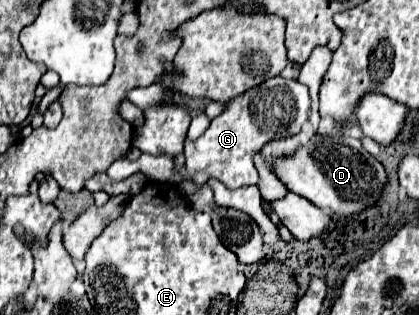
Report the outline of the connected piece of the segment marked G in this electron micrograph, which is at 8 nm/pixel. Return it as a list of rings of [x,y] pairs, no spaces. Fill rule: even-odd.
[[[283,76],[269,78],[235,100],[229,100],[225,110],[211,120],[209,128],[195,142],[185,144],[187,170],[205,172],[211,178],[221,180],[231,190],[257,184],[259,174],[253,164],[255,152],[261,152],[263,146],[273,140],[299,134],[301,126],[309,120],[309,112],[311,96],[305,84]]]

